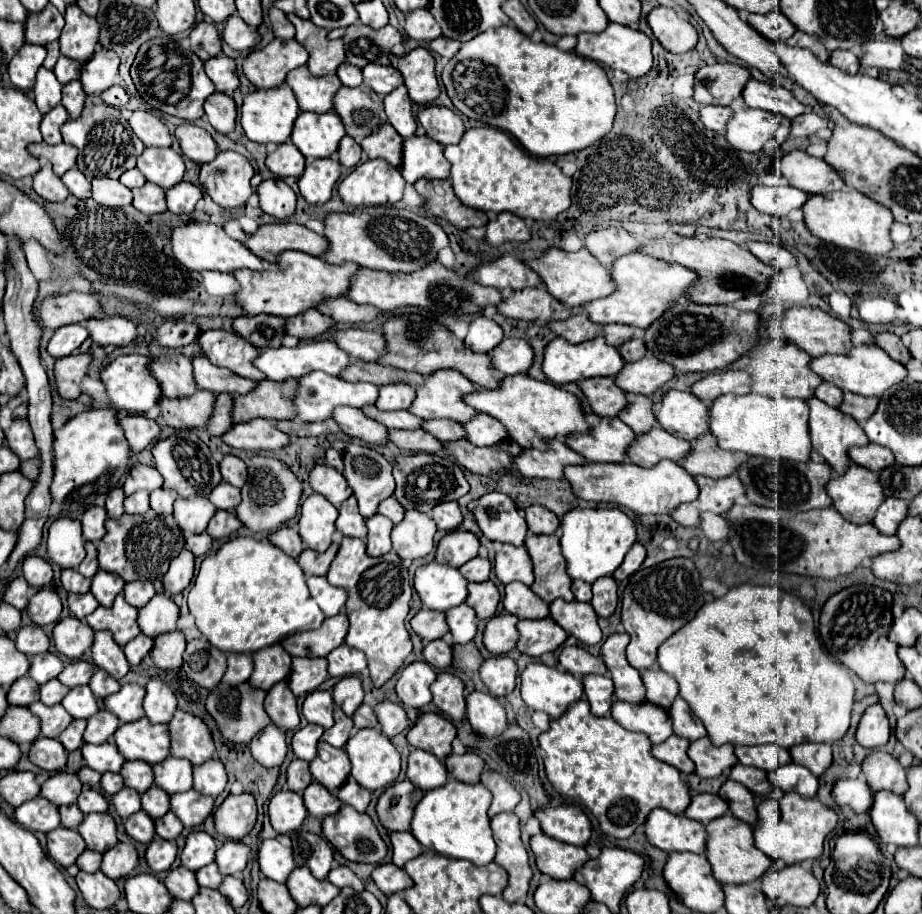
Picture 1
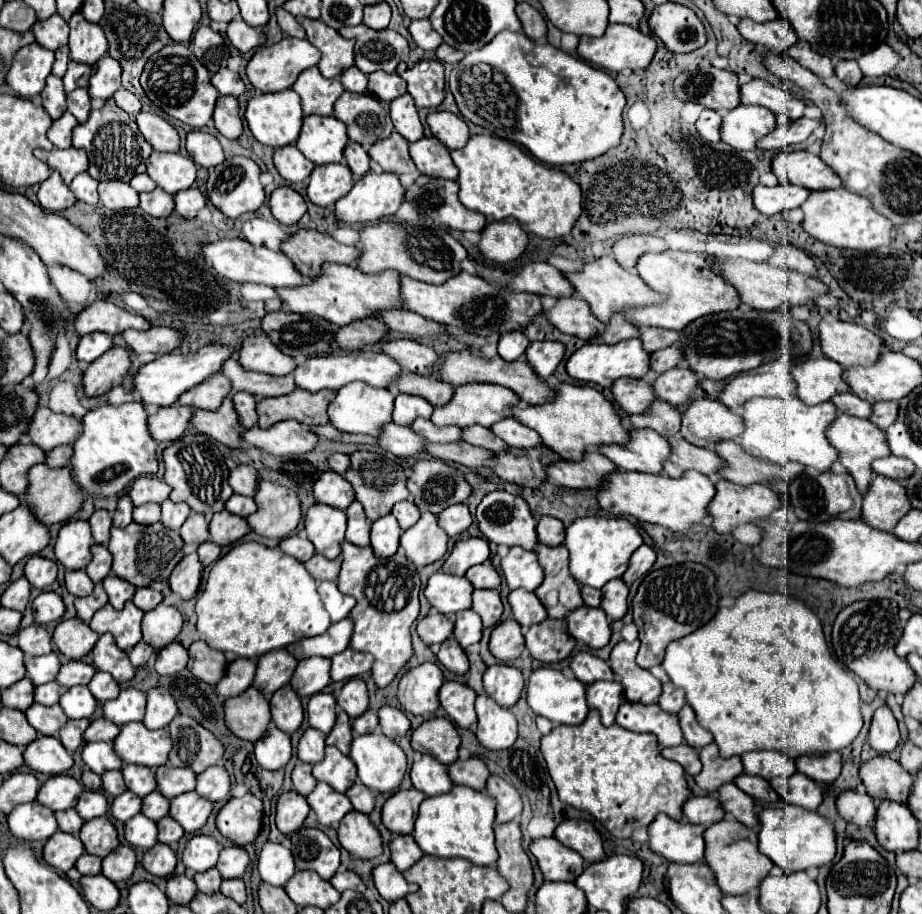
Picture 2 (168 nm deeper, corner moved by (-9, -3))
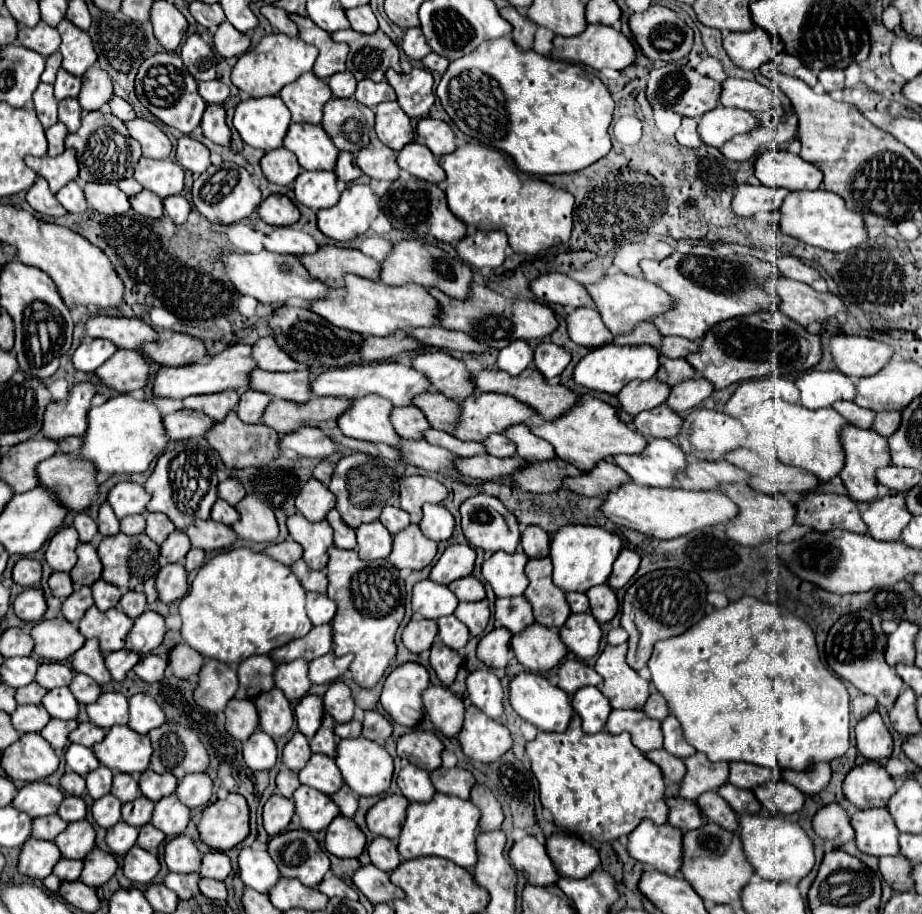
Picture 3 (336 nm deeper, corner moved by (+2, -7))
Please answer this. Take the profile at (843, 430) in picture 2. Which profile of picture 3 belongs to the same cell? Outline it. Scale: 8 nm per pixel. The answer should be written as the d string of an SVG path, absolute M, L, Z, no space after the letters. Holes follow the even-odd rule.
M846 425L842 429L842 447L846 453L846 463L844 469L840 471L840 477L848 489L848 495L854 501L872 501L876 499L878 491L876 491L876 479L874 479L874 471L880 467L890 465L890 451L888 451L888 443L886 437L878 435L872 429L858 429L854 425Z

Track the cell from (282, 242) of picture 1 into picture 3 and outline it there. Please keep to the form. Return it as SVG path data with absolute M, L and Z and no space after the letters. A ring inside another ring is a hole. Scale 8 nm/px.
M322 245L316 253L300 255L298 259L314 279L318 279L320 283L332 289L342 287L342 277L346 273L354 273L366 279L378 277L378 261L374 261L372 257L366 257L356 249Z

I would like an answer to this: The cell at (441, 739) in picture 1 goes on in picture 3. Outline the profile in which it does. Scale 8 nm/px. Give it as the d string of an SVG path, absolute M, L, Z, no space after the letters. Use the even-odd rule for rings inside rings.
M410 731L398 739L398 755L428 773L442 765L442 749L442 741L432 731Z

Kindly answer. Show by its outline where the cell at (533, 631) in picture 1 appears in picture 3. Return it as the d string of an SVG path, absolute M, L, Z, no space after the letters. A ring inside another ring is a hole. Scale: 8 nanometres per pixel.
M534 623L522 633L512 637L512 649L516 659L530 671L548 671L558 665L566 655L566 645L562 643L556 627L544 627Z

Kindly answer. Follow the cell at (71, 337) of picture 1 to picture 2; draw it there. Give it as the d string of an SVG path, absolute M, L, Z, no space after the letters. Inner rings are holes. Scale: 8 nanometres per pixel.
M89 333L83 335L77 347L77 359L83 365L93 363L95 359L99 359L105 351L109 351L113 347L113 337L105 335L105 333Z

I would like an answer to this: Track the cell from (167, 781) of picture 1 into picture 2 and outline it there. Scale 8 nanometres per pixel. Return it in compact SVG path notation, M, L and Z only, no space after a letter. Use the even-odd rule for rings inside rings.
M161 765L161 767L157 767L155 777L157 777L157 789L167 799L173 799L185 791L195 789L195 773L189 771L189 767Z

